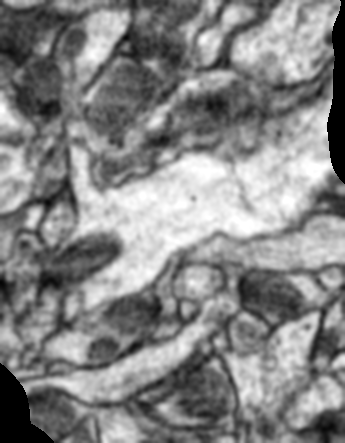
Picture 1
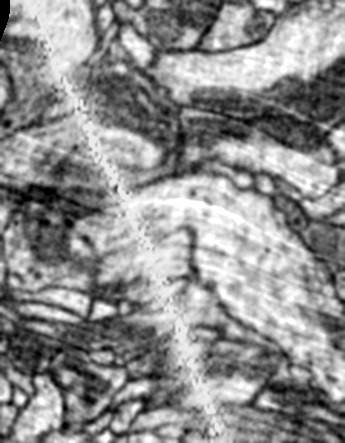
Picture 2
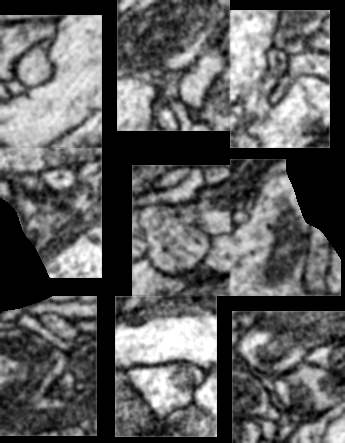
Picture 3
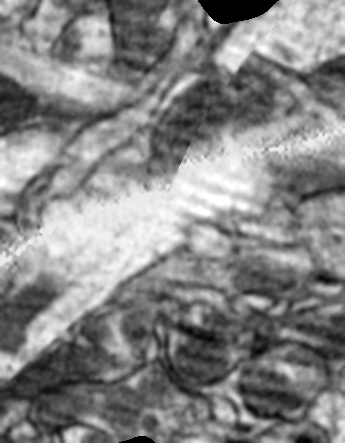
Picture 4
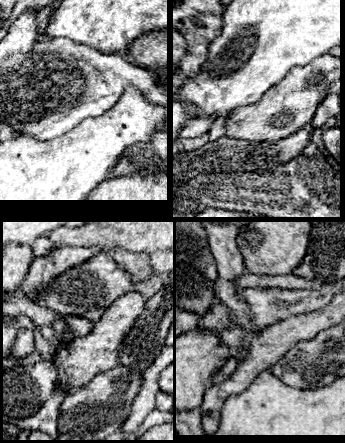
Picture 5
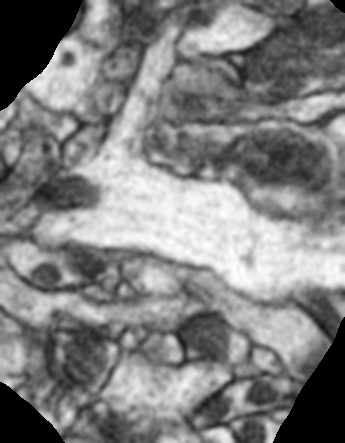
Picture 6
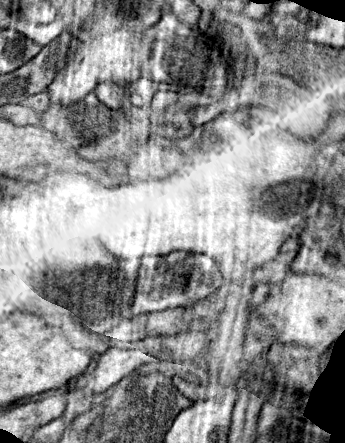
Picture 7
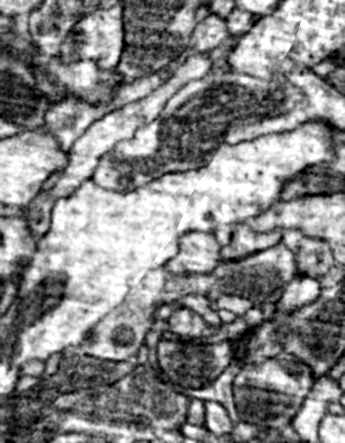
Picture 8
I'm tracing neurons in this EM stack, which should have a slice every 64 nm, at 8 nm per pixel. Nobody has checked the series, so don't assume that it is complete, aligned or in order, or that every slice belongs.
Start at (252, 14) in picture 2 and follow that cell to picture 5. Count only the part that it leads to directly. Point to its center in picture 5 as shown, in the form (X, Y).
(273, 248)

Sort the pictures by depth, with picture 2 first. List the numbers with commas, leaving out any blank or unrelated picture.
2, 3, 4, 8, 5, 7, 6, 1

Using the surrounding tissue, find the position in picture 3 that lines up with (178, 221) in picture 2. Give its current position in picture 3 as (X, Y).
(53, 92)

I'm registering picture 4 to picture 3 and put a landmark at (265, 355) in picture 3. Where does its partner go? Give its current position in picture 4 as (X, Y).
(157, 390)

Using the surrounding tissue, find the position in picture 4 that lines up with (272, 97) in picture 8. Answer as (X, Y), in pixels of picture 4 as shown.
(263, 102)

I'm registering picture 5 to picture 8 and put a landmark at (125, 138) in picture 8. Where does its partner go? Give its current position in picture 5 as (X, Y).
(309, 339)

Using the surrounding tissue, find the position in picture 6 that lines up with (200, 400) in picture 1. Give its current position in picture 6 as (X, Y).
(77, 364)

